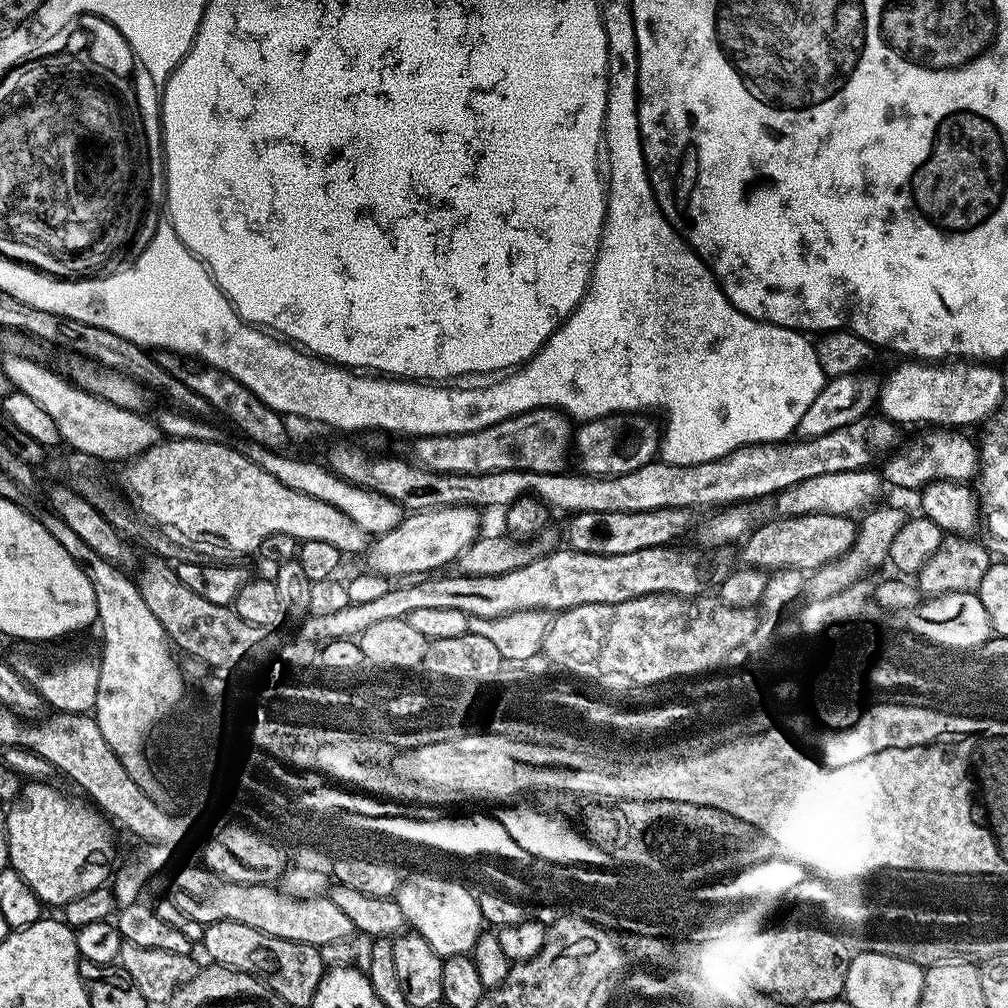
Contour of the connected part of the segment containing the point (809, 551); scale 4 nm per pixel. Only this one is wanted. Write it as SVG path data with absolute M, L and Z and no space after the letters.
M825 512L772 519L748 533L743 541L744 549L741 550L740 556L747 567L759 570L764 570L764 562L770 562L770 560L780 562L786 558L794 558L798 562L806 560L806 564L813 564L818 569L827 564L833 564L842 554L850 550L850 546L854 546L857 527L857 521L852 516L839 516Z

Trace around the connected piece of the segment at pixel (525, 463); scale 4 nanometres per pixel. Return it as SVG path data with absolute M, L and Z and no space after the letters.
M532 408L477 432L450 434L449 436L418 436L411 441L411 463L438 474L490 474L502 470L519 472L559 472L565 467L564 459L570 456L570 441L574 428L569 417L555 408Z

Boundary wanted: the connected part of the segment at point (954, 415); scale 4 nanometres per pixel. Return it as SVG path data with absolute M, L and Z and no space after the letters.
M900 362L888 376L888 381L879 385L878 408L887 420L895 424L924 424L920 426L964 426L987 421L996 415L1006 397L1004 376L999 367L988 362Z

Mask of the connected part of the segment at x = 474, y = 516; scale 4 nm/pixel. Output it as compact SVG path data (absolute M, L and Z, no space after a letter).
M466 506L405 515L398 527L382 533L369 543L367 571L382 577L397 578L404 574L432 574L447 569L444 567L455 565L460 555L481 535L480 516L477 509Z

